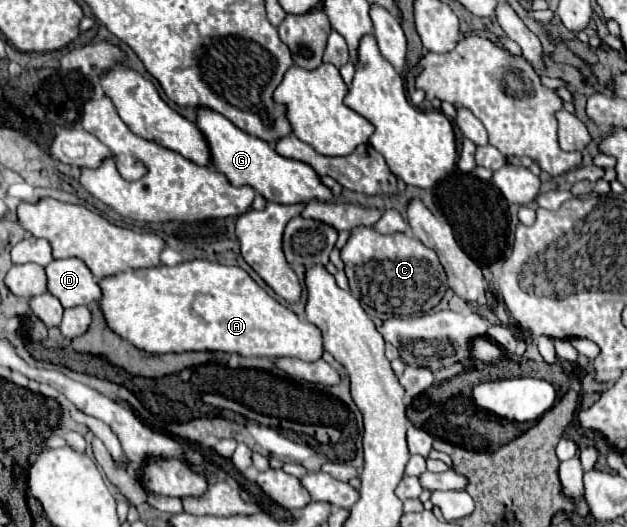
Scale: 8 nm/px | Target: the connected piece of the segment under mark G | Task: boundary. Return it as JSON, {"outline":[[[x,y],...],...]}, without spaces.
{"outline":[[[198,109],[198,129],[204,133],[210,145],[214,169],[224,173],[232,185],[250,185],[256,193],[272,203],[308,203],[312,199],[322,199],[324,203],[338,201],[338,197],[334,197],[334,193],[318,179],[316,171],[308,163],[278,155],[272,145],[244,133],[224,115],[210,109]]]}

